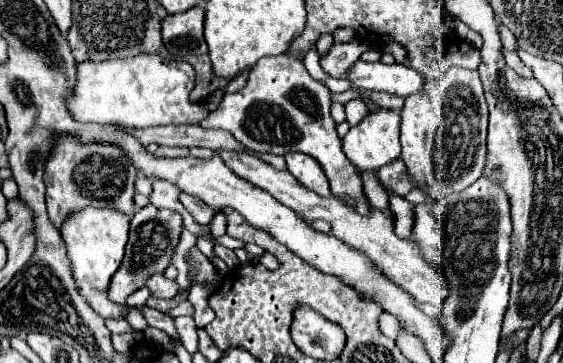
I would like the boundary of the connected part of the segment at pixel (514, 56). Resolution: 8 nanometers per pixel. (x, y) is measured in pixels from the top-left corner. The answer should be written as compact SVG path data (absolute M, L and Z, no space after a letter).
M504 49L504 59L506 59L506 63L508 63L508 65L518 73L518 75L522 75L522 77L532 77L532 69L526 67L526 65L520 61L518 53Z

